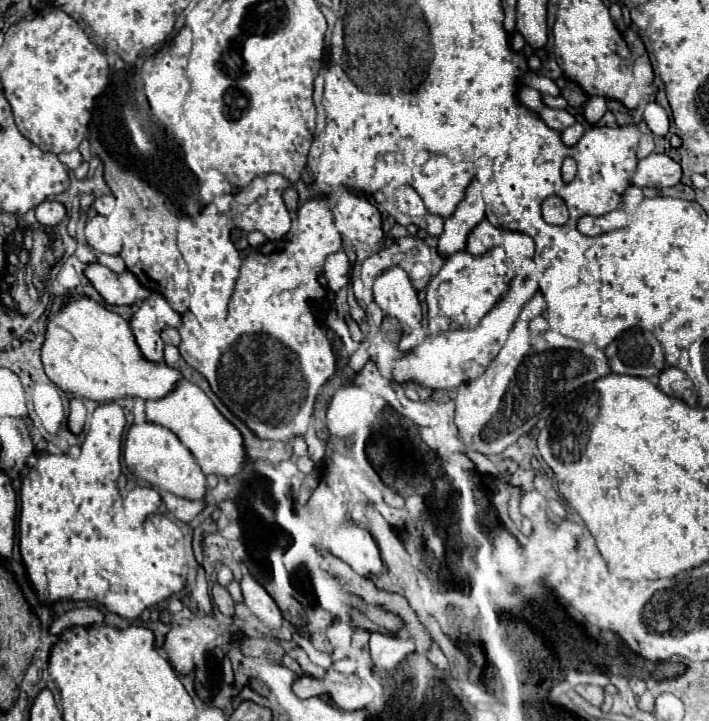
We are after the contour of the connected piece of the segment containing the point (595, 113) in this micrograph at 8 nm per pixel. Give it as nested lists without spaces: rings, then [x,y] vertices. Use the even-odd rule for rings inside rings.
[[[590,97],[588,103],[584,105],[584,117],[588,123],[598,123],[604,113],[606,113],[606,103],[608,99],[606,97]]]

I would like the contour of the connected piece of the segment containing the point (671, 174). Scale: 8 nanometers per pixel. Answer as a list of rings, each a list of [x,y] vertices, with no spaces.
[[[652,153],[638,161],[638,167],[630,179],[634,187],[658,187],[666,189],[680,181],[682,169],[680,165],[664,153]]]

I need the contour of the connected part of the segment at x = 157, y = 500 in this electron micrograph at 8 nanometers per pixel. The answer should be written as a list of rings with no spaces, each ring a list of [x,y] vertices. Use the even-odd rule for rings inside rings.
[[[134,487],[124,495],[124,517],[132,527],[140,527],[146,515],[156,513],[162,503],[160,493],[154,487]]]

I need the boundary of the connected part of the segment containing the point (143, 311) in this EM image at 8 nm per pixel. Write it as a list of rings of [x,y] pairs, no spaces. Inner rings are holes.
[[[156,291],[138,303],[138,309],[130,319],[130,327],[142,357],[154,363],[162,363],[164,359],[162,357],[164,343],[160,339],[160,331],[178,325],[180,325],[180,313],[174,311],[170,303]]]

